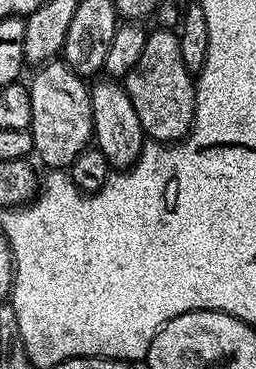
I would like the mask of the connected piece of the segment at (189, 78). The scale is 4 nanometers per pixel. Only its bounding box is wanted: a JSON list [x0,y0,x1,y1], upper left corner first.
[124,29,197,143]

